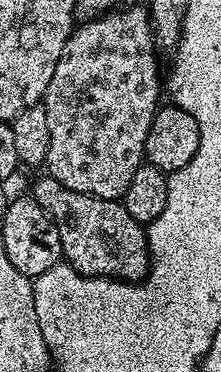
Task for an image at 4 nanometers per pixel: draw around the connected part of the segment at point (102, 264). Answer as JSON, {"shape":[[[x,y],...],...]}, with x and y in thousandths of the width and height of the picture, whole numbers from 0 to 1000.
{"shape":[[[190,473],[158,489],[149,530],[240,591],[276,634],[285,694],[380,747],[498,747],[597,763],[661,747],[683,710],[652,599],[602,591],[552,540],[425,532],[294,505],[258,481]]]}

